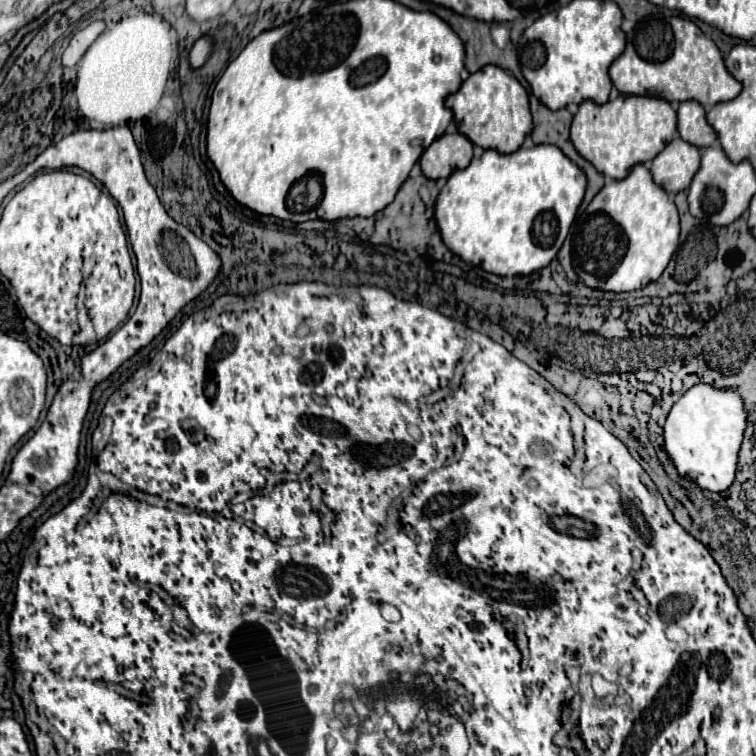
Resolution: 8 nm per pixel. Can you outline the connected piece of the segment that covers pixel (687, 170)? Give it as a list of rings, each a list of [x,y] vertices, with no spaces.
[[[677,137],[653,159],[653,181],[671,195],[679,193],[689,187],[693,175],[699,169],[699,161],[699,149]]]

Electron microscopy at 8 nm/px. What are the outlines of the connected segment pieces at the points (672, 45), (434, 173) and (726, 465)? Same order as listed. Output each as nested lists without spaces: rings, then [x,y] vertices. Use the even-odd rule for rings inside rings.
[[[679,15],[641,19],[627,35],[625,51],[611,63],[609,77],[625,95],[649,95],[669,103],[693,99],[707,109],[741,93],[741,83],[725,69],[717,45],[691,19]]]
[[[443,135],[433,141],[421,155],[419,165],[425,177],[439,179],[465,169],[473,157],[473,143],[465,135]]]
[[[695,385],[671,407],[665,423],[663,447],[683,479],[701,489],[723,493],[735,479],[743,431],[745,411],[735,391],[719,391],[709,385]]]

